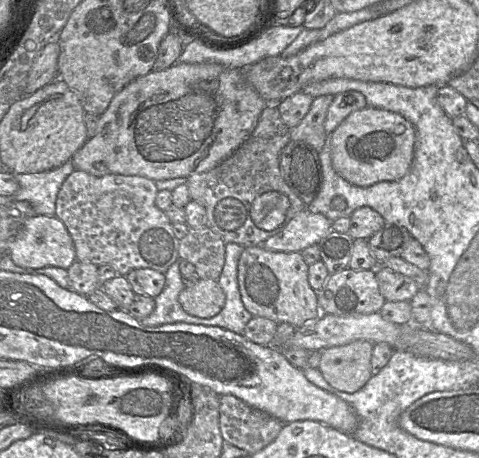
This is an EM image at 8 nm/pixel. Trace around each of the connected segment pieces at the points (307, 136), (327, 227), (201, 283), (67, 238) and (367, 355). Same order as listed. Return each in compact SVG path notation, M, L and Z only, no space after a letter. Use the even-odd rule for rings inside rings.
M327 94L314 98L305 117L290 129L290 140L302 140L320 152L326 140L324 123L334 96Z
M305 208L281 231L265 240L262 246L269 251L301 253L333 231L332 223L323 214Z
M198 278L194 282L186 282L178 300L188 314L212 318L223 309L226 296L217 280Z
M35 215L28 218L10 243L9 256L19 267L39 269L58 267L67 270L76 260L74 243L63 222L56 216Z
M357 340L322 350L318 369L332 387L347 393L356 392L372 376L373 346L369 341Z

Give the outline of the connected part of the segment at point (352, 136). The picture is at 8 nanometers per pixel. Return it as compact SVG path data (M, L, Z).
M367 106L351 113L332 133L332 163L345 180L359 187L403 178L414 160L416 131L398 113Z

